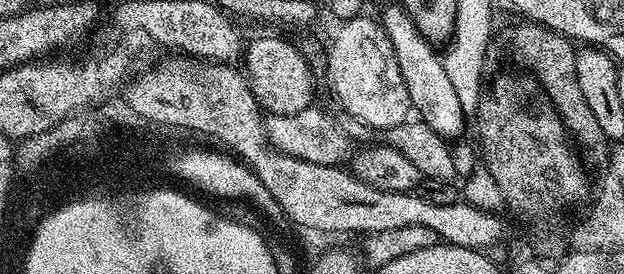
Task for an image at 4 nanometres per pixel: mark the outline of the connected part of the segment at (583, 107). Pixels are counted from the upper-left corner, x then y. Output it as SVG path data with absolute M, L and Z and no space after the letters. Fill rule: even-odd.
M528 21L519 26L526 39L526 53L531 56L534 67L537 67L537 80L543 92L550 98L557 109L567 132L573 137L592 145L603 140L601 130L598 128L598 121L590 110L590 105L585 101L576 79L576 47L567 36L559 32L551 31L535 21Z

